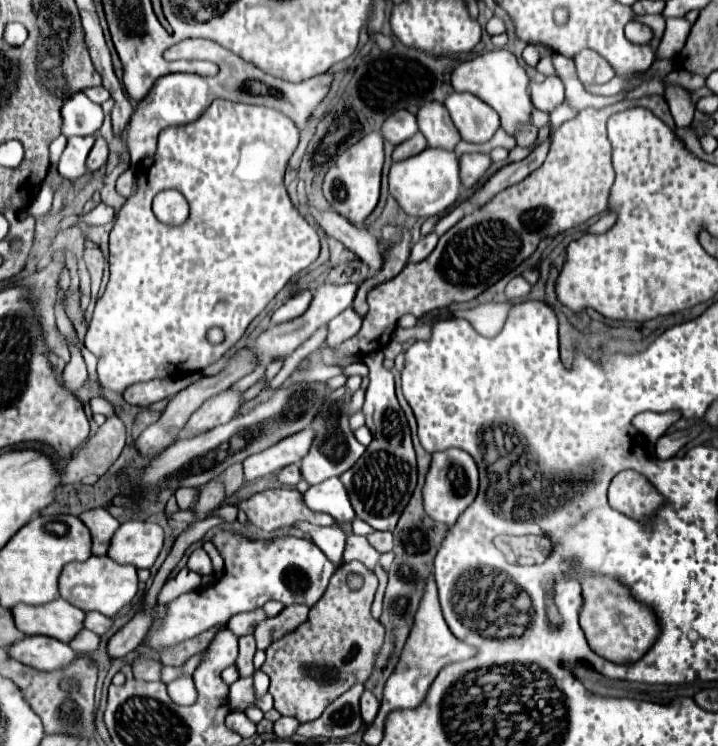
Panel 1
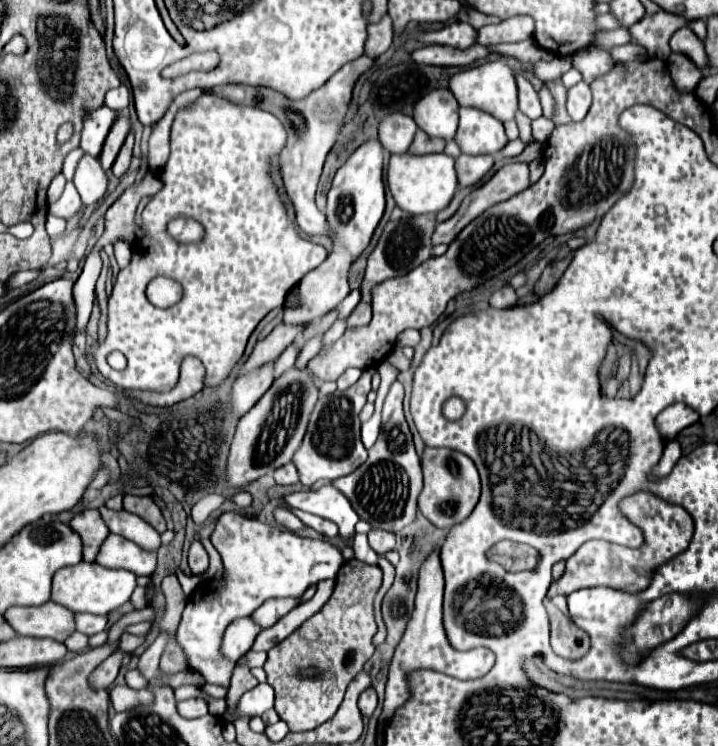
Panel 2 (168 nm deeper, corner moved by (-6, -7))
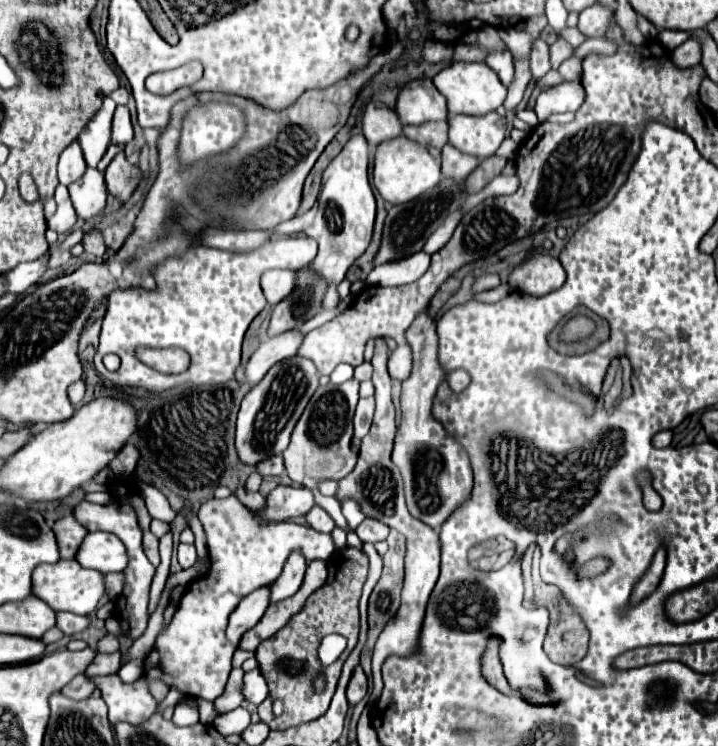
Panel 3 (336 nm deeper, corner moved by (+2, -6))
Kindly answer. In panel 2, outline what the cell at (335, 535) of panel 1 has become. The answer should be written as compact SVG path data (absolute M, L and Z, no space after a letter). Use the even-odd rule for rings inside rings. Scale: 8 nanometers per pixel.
M275 507L273 509L273 517L275 517L275 521L279 525L283 525L289 531L299 531L303 527L303 523L289 509L285 509L285 507Z

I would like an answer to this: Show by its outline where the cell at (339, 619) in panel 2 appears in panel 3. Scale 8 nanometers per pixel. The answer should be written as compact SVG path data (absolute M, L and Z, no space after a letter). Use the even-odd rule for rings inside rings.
M343 548L343 550L337 550L333 558L329 558L327 568L329 568L327 582L309 596L303 610L295 614L295 618L289 620L285 628L281 628L273 638L267 638L265 642L261 642L261 646L255 650L259 670L269 686L269 698L265 698L259 704L259 718L265 724L269 724L271 730L287 730L287 728L293 728L293 726L299 726L323 716L329 708L335 686L339 682L341 666L357 644L357 638L359 638L359 606L357 604L361 598L361 588L367 580L369 560L365 552L361 550ZM327 634L341 634L347 638L345 652L331 666L323 666L317 656L317 648ZM317 676L325 678L323 692L315 692ZM275 700L283 702L281 716L273 714Z

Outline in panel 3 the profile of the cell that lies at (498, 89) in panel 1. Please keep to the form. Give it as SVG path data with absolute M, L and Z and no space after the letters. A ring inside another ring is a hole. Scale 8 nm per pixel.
M453 62L451 66L443 68L435 78L433 84L437 86L437 90L441 94L445 94L447 98L447 106L449 106L449 114L471 114L471 116L485 116L493 110L497 110L505 96L507 96L507 88L501 84L499 76L485 64L485 62Z

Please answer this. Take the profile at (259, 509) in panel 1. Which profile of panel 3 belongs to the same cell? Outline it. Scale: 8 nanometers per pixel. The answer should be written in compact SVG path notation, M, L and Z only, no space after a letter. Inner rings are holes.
M313 506L313 510L305 518L307 518L307 524L317 532L331 532L335 528L333 518L321 506Z

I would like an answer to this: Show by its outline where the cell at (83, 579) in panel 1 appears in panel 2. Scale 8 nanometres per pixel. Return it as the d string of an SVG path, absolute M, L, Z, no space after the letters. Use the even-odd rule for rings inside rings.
M77 563L69 567L61 567L53 575L53 589L51 589L51 599L73 613L95 613L95 615L107 615L113 609L121 607L123 603L129 601L133 589L137 587L135 575L123 569L105 569L97 563Z

